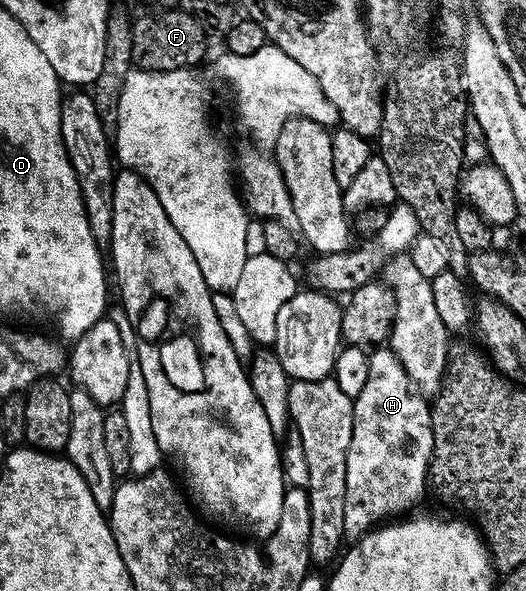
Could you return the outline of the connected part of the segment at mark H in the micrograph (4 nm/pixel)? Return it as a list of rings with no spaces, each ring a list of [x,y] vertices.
[[[388,347],[375,348],[370,354],[362,392],[353,400],[354,429],[346,457],[344,536],[355,541],[374,526],[411,512],[428,487],[428,467],[433,453],[432,412],[429,400],[418,390],[401,362]]]

